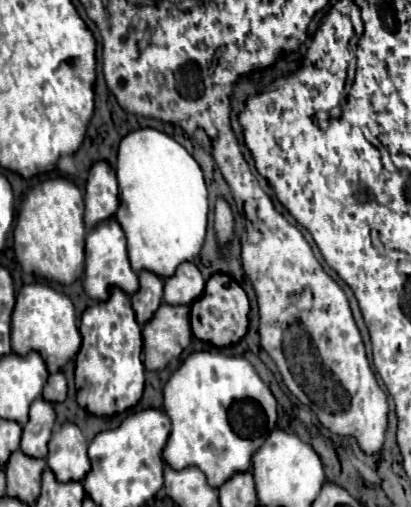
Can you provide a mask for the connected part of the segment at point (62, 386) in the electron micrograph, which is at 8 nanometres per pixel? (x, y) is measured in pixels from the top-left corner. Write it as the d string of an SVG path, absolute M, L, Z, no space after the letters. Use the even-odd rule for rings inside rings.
M52 373L44 385L44 399L50 403L66 399L66 379L62 373Z

